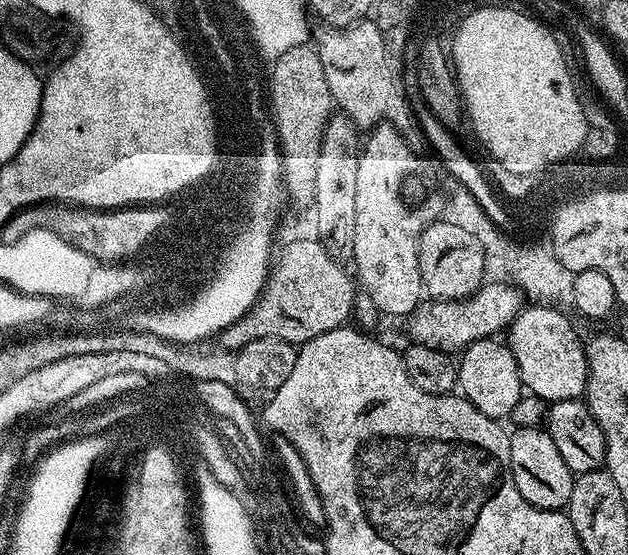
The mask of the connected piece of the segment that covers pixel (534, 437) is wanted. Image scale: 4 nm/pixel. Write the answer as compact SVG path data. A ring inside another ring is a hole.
M520 427L510 432L511 476L521 489L521 497L529 501L529 505L540 507L546 511L558 511L566 508L571 499L575 476L569 465L561 457L557 445L553 445L553 437L543 427Z

